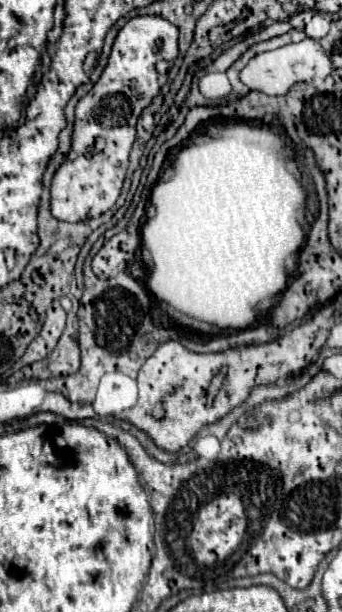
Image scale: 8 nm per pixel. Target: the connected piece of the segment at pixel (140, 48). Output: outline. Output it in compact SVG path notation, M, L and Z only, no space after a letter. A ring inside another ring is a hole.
M134 17L120 29L102 77L76 105L72 149L52 179L50 207L58 221L76 223L100 217L120 197L136 137L136 121L168 81L168 69L178 57L178 37L178 27L162 17ZM158 69L164 69L164 81ZM120 127L128 127L128 131L120 131ZM96 137L104 137L106 147L90 155Z

